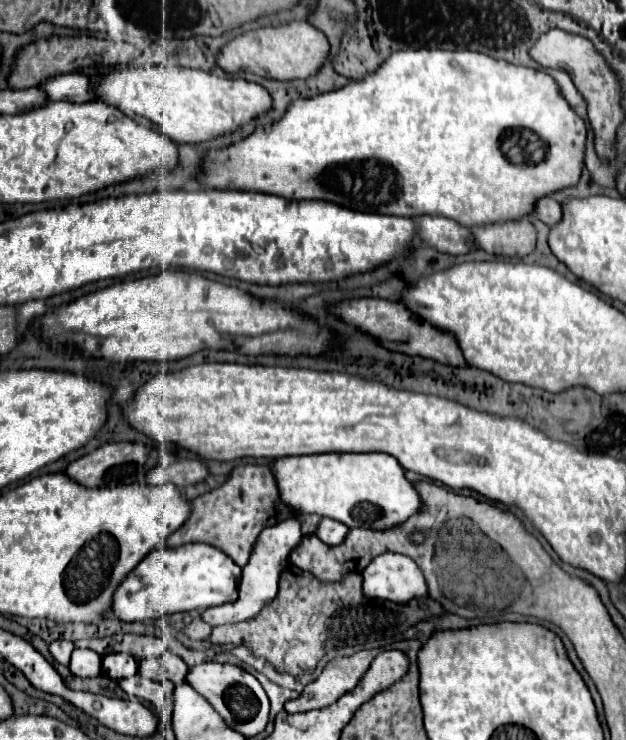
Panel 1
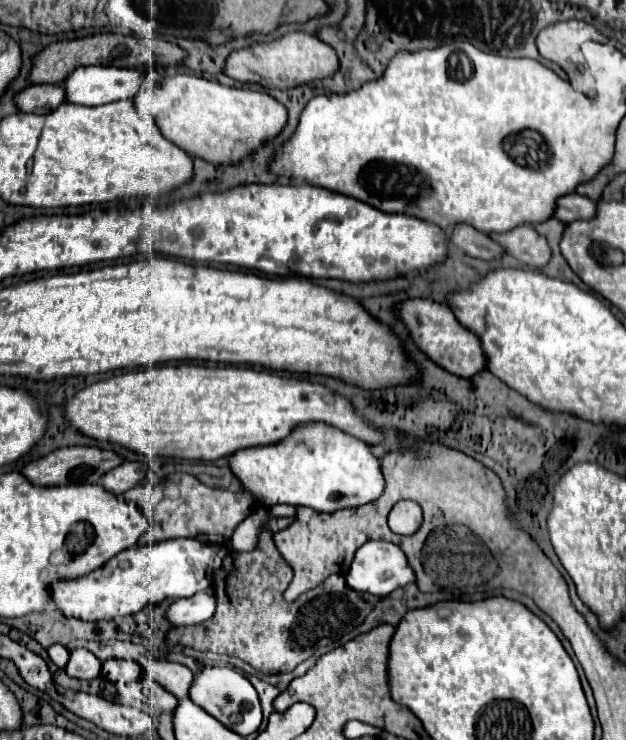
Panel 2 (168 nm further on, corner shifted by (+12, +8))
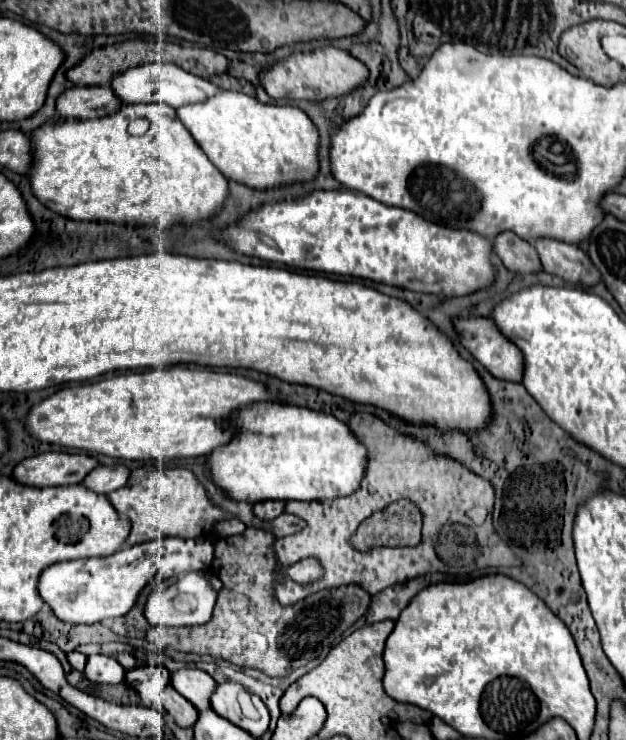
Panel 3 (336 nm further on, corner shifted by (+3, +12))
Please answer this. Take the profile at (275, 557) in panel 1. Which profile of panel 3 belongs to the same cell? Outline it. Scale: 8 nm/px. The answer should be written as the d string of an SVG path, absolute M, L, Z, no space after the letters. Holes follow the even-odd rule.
M209 570L203 574L189 572L183 578L179 578L177 584L169 586L167 590L153 590L147 606L145 606L145 618L149 620L151 626L163 624L163 626L199 626L207 624L209 618L213 616L213 608L217 604L217 590L211 586L210 577L214 576Z

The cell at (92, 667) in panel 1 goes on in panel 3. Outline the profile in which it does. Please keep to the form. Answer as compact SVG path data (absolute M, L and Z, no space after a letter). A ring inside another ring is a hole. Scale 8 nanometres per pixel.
M93 654L87 656L85 676L97 684L119 684L125 678L125 668L111 656Z

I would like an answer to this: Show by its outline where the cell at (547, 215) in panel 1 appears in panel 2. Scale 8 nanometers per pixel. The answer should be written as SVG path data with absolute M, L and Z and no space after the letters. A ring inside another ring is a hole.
M574 192L558 200L554 216L564 224L570 224L574 220L592 220L596 216L596 204L598 204L596 200L590 200Z

